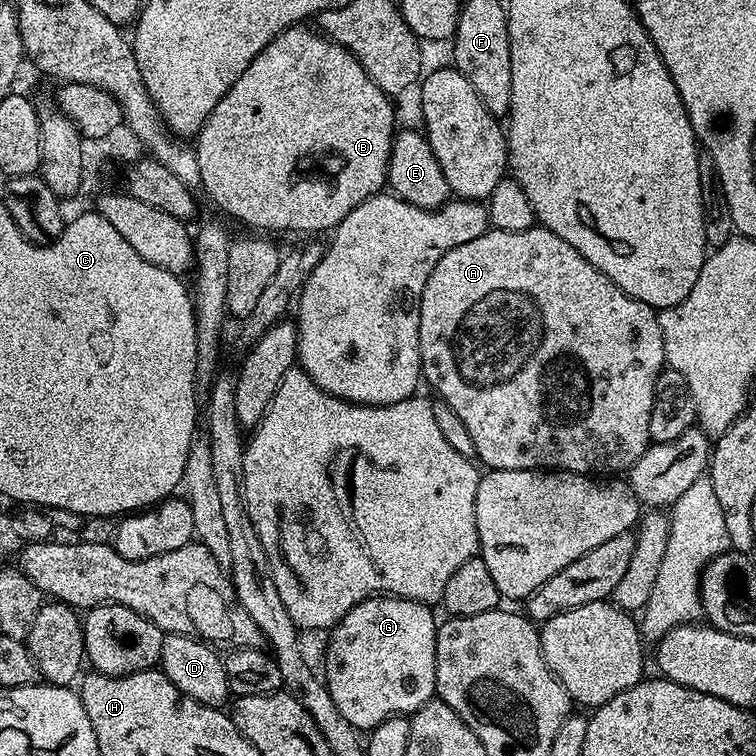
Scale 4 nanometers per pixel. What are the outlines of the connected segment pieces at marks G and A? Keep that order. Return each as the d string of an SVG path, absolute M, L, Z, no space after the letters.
M377 594L369 596L368 599L358 602L342 619L331 629L328 640L328 649L324 652L324 673L322 679L328 686L330 698L334 698L334 706L350 726L358 730L371 730L377 728L382 721L391 716L402 716L417 712L421 706L428 700L436 696L436 629L438 619L431 607L427 604L420 604L417 600L407 600L401 596L389 596L387 594Z
M533 226L517 232L492 228L481 236L466 238L462 246L454 246L434 266L420 299L420 321L418 342L420 343L420 370L426 384L436 391L435 395L444 400L462 418L466 431L474 441L475 459L485 469L559 470L581 474L624 474L642 458L650 446L650 410L654 406L654 386L658 374L666 367L662 346L662 326L657 309L646 302L626 294L606 274L602 274L570 242L558 238L549 228Z

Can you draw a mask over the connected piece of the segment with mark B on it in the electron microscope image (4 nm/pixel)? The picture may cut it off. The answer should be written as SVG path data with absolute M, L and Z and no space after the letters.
M293 26L278 34L242 70L242 78L230 86L230 90L214 106L210 118L202 126L199 136L195 137L194 147L198 158L198 174L200 175L200 188L208 191L208 196L225 212L228 216L233 216L236 220L241 220L244 224L249 224L252 228L269 228L272 232L324 232L334 230L366 198L376 195L385 187L388 178L388 159L392 149L392 137L398 131L396 125L396 112L392 109L393 101L381 88L376 85L354 54L346 50L338 42L328 39L319 31L304 28L308 26Z

